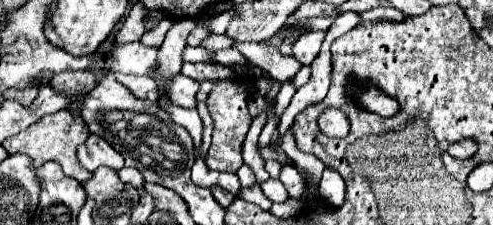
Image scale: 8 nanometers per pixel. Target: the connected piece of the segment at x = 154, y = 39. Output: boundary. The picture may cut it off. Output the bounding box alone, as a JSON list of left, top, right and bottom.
[141,18,173,46]

